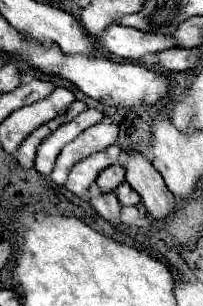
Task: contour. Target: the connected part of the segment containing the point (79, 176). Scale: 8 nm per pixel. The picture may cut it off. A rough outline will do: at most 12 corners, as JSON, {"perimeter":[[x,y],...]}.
{"perimeter":[[108,146],[76,162],[66,188],[84,196],[104,168],[116,164],[120,148]]}

